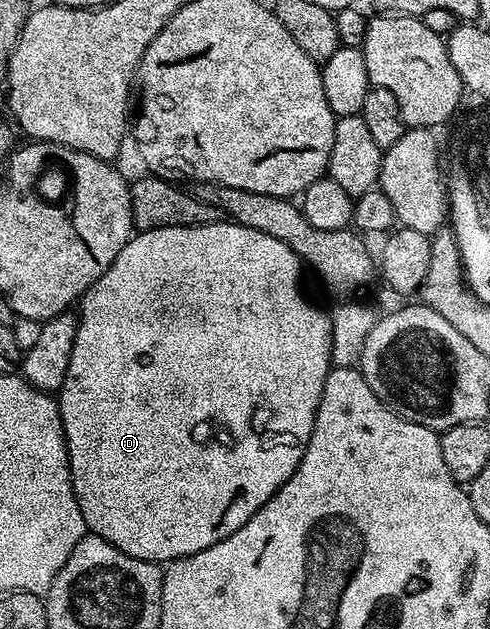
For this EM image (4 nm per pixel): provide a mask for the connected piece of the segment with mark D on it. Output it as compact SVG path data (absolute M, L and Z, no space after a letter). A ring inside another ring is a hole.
M222 220L206 226L155 228L134 233L129 243L119 252L119 256L115 256L111 268L107 268L107 272L103 272L103 276L99 276L99 280L95 280L93 287L81 295L79 299L81 310L79 309L79 321L75 332L75 348L71 348L71 364L67 364L67 380L63 380L59 391L59 405L75 500L79 500L79 512L83 512L83 520L88 533L107 540L107 544L119 548L127 556L135 556L139 560L158 564L168 564L177 558L186 558L195 552L203 552L203 548L211 548L211 544L219 544L219 540L223 540L227 536L231 536L231 532L243 528L243 524L247 524L247 520L251 520L251 516L255 516L255 512L259 512L259 508L263 508L263 504L267 504L267 500L271 500L271 496L275 496L275 492L279 492L279 488L283 488L283 484L287 484L287 480L291 480L291 476L299 468L299 460L303 460L303 452L307 452L307 444L311 440L311 432L315 428L315 416L323 396L323 384L327 380L333 360L333 319L326 311L324 314L319 307L312 306L305 299L305 294L301 291L301 270L303 271L301 259L291 248L287 248L287 244L283 244L283 240L275 240L275 236L267 236L267 232L259 232L255 228L241 226L232 220ZM228 422L233 425L233 438L213 438L216 434L224 432ZM185 434L206 434L209 438L185 438Z

